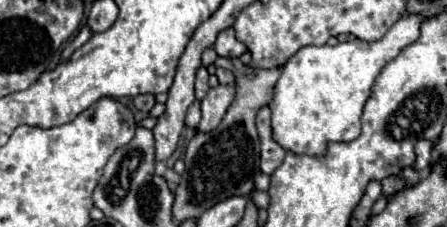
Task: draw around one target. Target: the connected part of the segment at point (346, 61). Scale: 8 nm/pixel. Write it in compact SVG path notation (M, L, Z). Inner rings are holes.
M402 16L382 40L378 42L340 42L336 46L304 46L300 48L284 66L280 80L274 86L274 98L270 100L270 112L272 112L272 138L292 154L308 154L308 156L324 156L328 144L332 142L348 142L360 136L360 118L364 112L364 104L368 96L372 94L372 84L376 82L376 76L384 70L384 66L394 60L402 48L414 44L420 36L420 22L424 18L414 16Z

